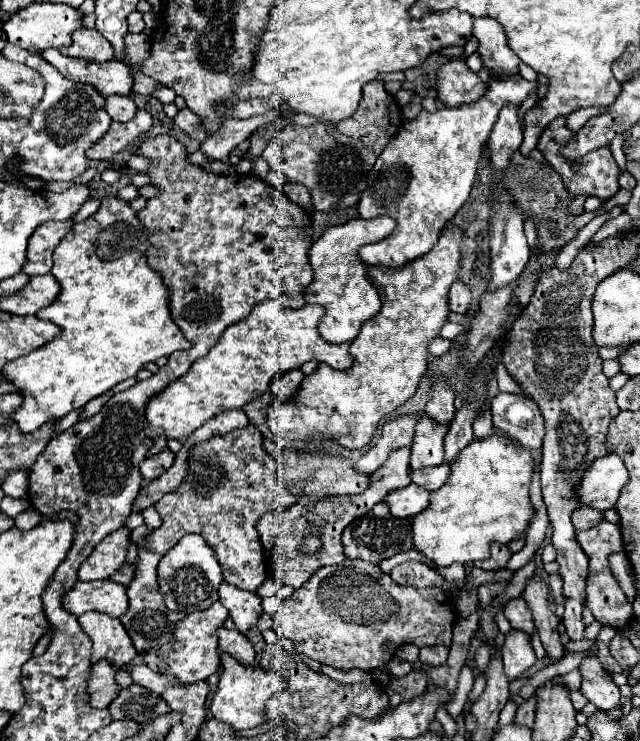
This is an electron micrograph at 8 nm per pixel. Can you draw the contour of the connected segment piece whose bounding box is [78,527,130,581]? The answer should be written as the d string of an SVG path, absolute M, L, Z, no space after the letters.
M120 527L108 537L104 537L78 569L78 579L80 581L98 581L98 579L108 579L114 571L118 571L124 565L126 549L130 545L128 539L130 529Z

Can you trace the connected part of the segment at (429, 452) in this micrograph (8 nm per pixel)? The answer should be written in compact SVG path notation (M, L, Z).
M428 415L420 417L416 423L414 439L412 439L412 455L410 467L424 469L432 465L440 465L444 461L444 437L448 433L448 423L432 421Z

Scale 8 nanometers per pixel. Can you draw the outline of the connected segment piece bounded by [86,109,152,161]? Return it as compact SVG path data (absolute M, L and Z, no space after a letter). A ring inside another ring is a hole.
M138 109L134 119L128 123L110 123L108 133L104 133L104 137L100 137L100 141L96 141L86 155L90 159L98 159L98 161L108 161L112 159L116 153L124 151L128 145L132 145L140 135L144 135L148 129L152 127L152 117L148 111Z

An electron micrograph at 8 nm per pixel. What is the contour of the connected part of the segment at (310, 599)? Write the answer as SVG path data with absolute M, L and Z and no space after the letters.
M346 559L340 565L318 569L308 583L292 593L290 599L282 599L280 611L274 615L274 631L282 637L292 639L296 649L310 659L322 661L336 669L360 667L364 671L374 671L384 667L394 657L396 649L404 643L412 643L416 647L448 647L452 643L454 619L454 603L450 603L450 597L442 589L386 587L386 575L380 571L378 565Z

